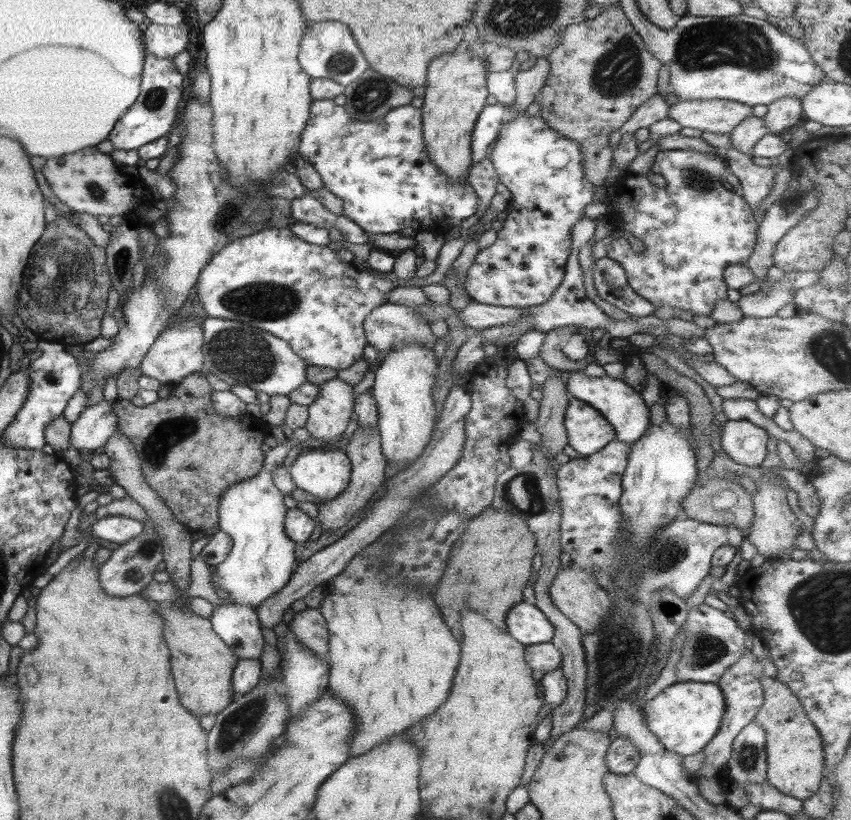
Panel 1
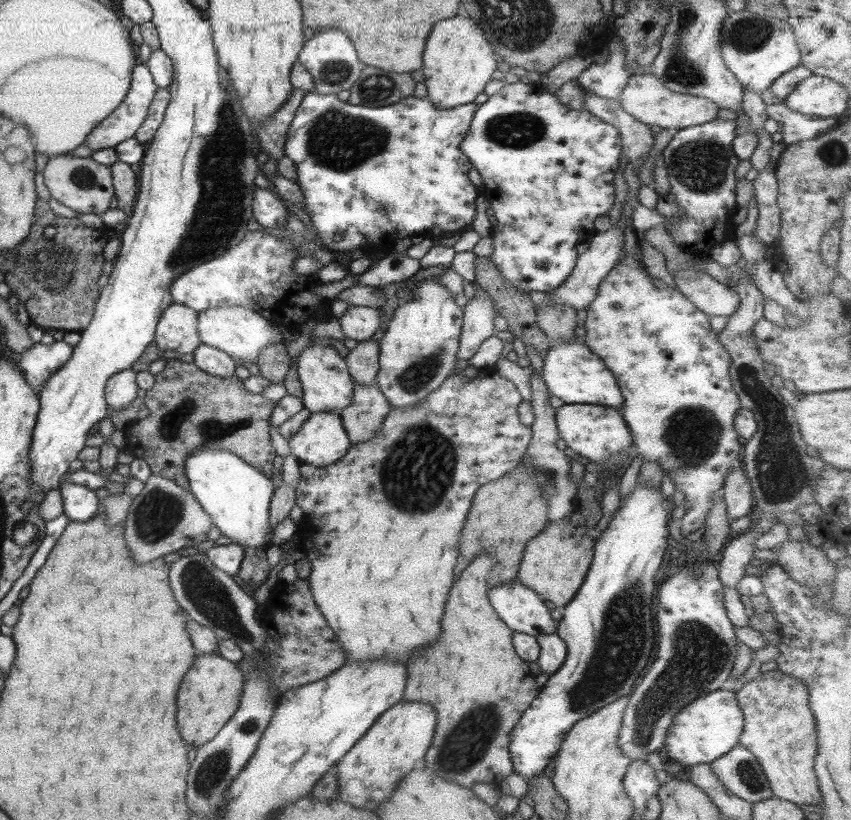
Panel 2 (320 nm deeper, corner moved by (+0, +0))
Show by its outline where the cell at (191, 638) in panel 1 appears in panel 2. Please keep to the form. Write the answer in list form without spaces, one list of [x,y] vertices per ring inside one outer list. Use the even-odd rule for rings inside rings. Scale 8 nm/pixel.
[[[216,652],[199,654],[183,677],[177,692],[177,732],[185,744],[197,749],[223,728],[223,725],[235,714],[245,679],[235,663],[221,658]]]

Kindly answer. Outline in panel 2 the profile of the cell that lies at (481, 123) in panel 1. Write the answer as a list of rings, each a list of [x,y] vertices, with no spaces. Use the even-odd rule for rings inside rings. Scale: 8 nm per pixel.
[[[315,91],[304,94],[297,110],[294,112],[294,118],[287,130],[284,150],[285,155],[289,160],[293,161],[295,166],[294,183],[300,188],[302,194],[302,205],[300,206],[303,214],[309,216],[309,222],[315,230],[317,230],[317,243],[328,249],[330,252],[339,251],[345,252],[355,250],[355,248],[363,248],[363,246],[383,246],[383,244],[391,244],[391,242],[427,233],[433,240],[442,238],[444,235],[452,235],[459,233],[471,225],[471,221],[475,216],[474,200],[479,195],[479,191],[467,178],[467,172],[472,164],[461,154],[459,143],[465,134],[467,128],[471,124],[471,118],[475,114],[477,105],[473,102],[454,106],[448,109],[438,109],[425,96],[421,98],[413,95],[407,98],[401,98],[399,102],[391,104],[391,106],[353,106],[347,101],[343,102],[337,99],[333,94],[317,94]],[[339,234],[341,240],[333,242],[333,235]]]

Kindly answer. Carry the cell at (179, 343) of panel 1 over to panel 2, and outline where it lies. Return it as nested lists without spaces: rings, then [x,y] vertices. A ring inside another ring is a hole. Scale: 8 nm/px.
[[[171,303],[161,311],[154,341],[162,360],[179,359],[182,354],[191,354],[201,343],[197,334],[197,312],[179,303]]]

